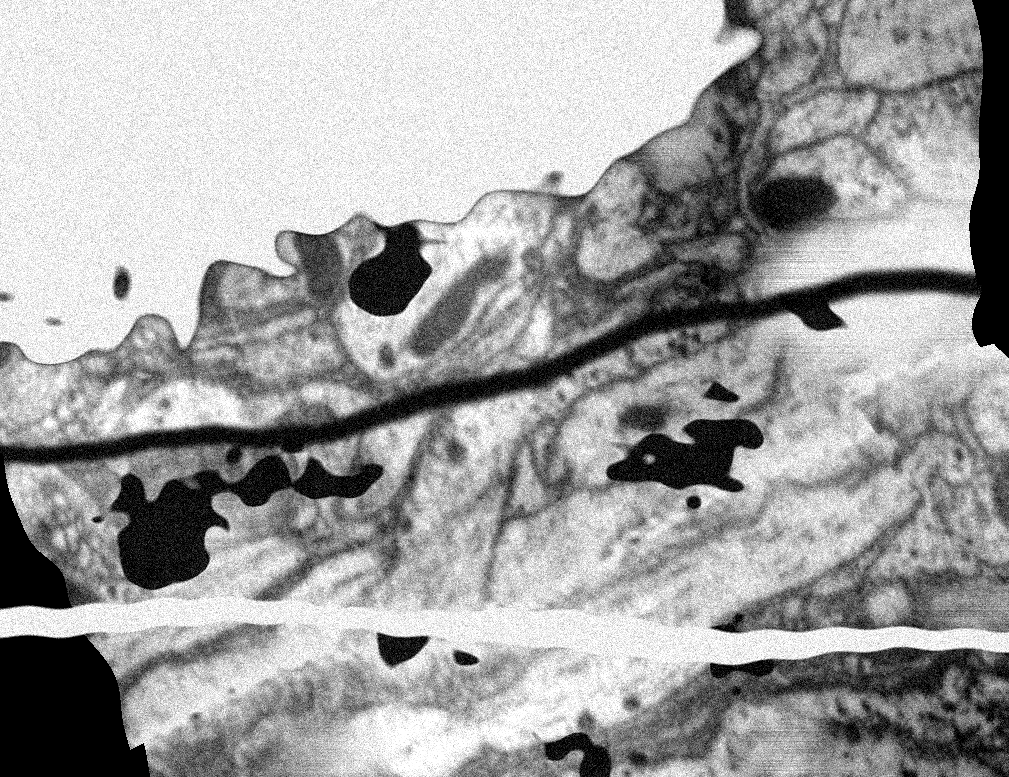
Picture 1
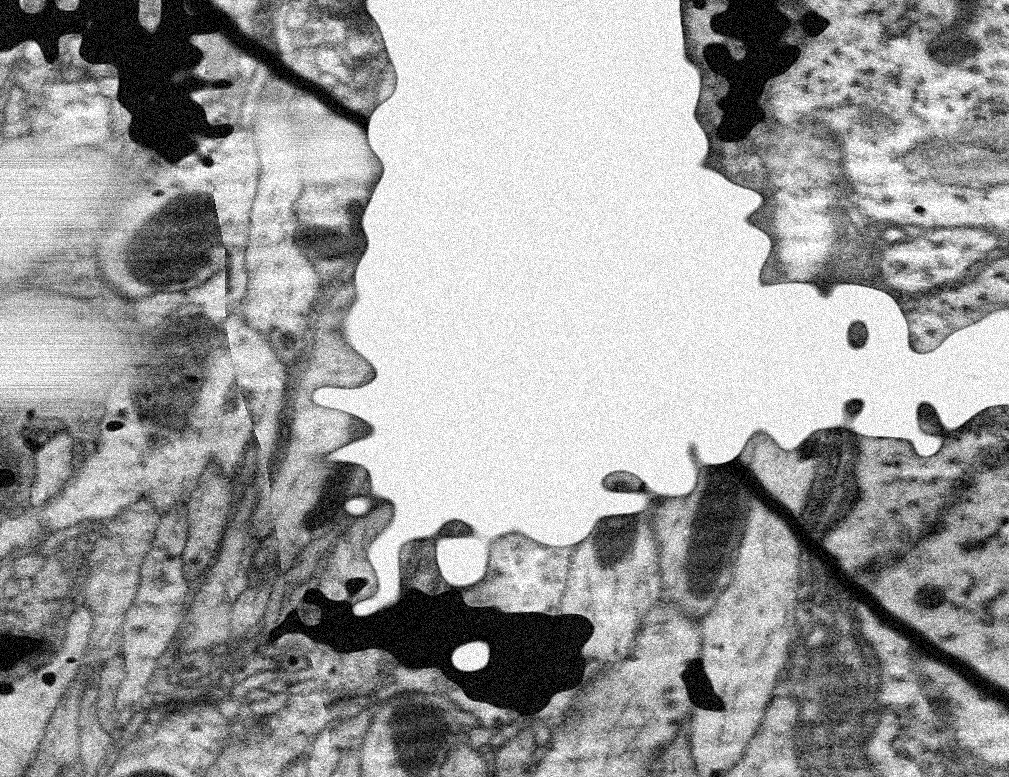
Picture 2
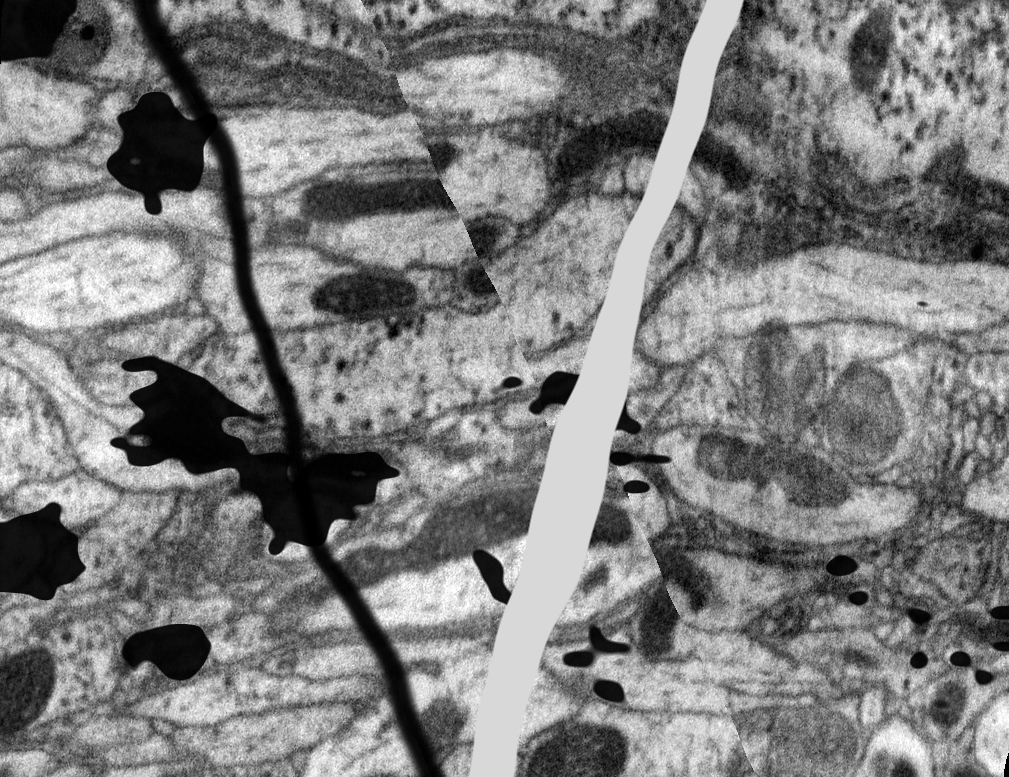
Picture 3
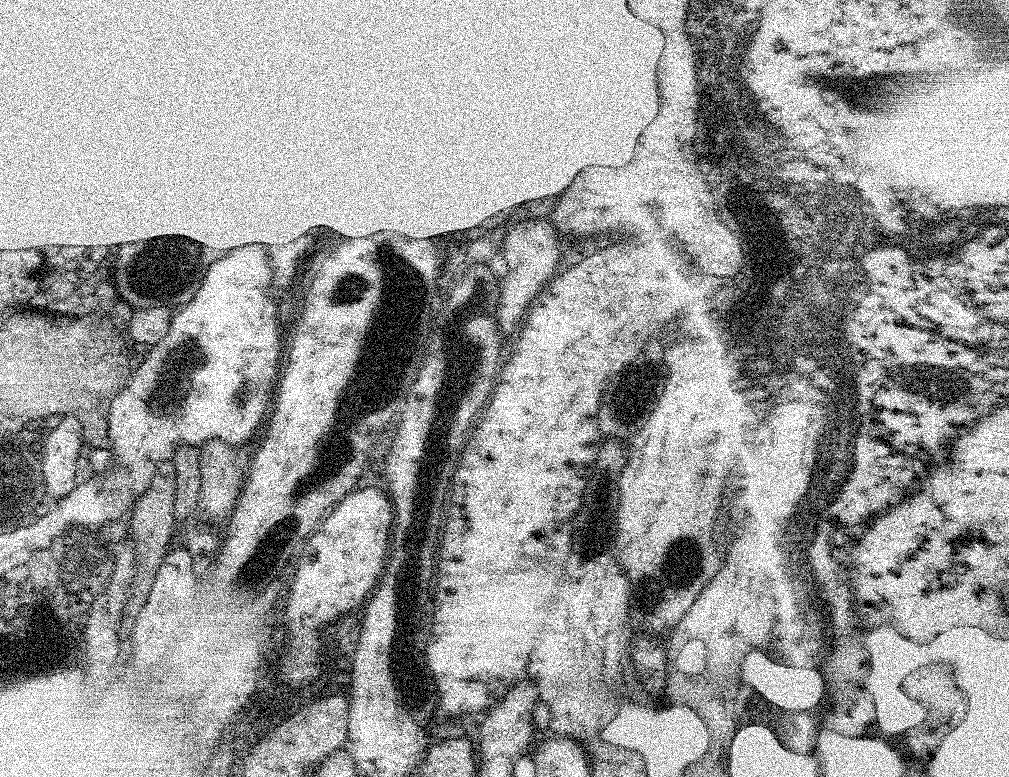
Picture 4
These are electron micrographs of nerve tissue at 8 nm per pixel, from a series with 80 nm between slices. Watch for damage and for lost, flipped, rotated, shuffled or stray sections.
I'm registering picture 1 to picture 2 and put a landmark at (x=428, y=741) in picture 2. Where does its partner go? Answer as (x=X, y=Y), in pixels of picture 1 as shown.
(x=791, y=219)

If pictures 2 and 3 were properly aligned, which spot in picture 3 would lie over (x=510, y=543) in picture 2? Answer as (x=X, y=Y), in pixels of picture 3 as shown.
(x=335, y=395)

